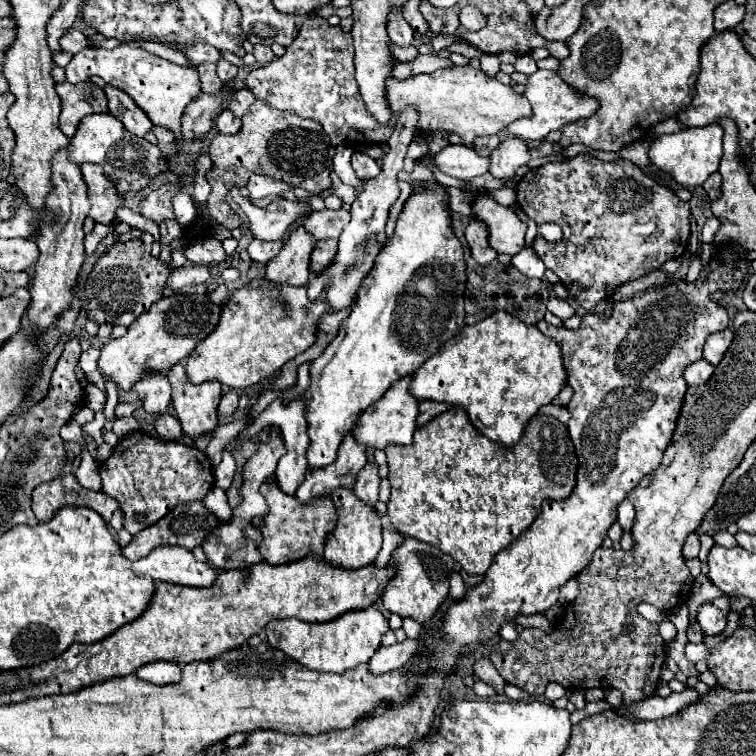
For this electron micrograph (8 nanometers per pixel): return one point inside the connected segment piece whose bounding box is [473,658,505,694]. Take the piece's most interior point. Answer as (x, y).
(484, 670)

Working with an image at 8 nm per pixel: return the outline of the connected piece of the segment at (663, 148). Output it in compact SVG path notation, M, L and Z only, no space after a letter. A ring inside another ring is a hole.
M711 124L705 128L687 128L675 134L663 134L653 140L649 146L649 160L659 170L671 174L681 186L701 186L709 174L717 172L719 160L723 154L723 128L719 124Z

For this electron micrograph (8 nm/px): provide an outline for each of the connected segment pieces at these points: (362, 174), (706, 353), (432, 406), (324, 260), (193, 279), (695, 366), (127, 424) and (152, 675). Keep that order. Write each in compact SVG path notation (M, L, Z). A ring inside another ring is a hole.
M355 152L351 156L351 164L353 164L353 170L357 172L359 178L375 178L379 174L377 162L371 156L367 156L365 152Z
M729 328L707 336L705 346L703 346L703 358L707 358L713 366L717 366L721 362L721 358L725 356L731 340L733 340L733 332Z
M423 400L423 402L419 404L419 408L421 408L421 412L419 412L419 418L417 418L417 426L423 426L423 424L427 424L431 418L435 418L435 416L439 416L441 412L449 410L451 406L449 406L449 404L443 404L443 402Z
M319 240L319 244L315 244L315 248L311 252L311 266L309 266L309 270L311 272L325 270L331 264L335 252L337 252L337 240Z
M183 266L183 268L177 268L171 272L169 276L169 286L173 290L179 290L183 286L189 286L189 284L201 284L201 282L209 282L209 268L207 266Z
M699 360L699 362L693 362L687 366L685 370L685 380L689 386L697 386L697 384L705 384L713 374L713 366L707 362L707 360Z
M133 416L117 418L117 420L113 422L113 432L115 432L119 438L125 438L125 436L133 434L135 430L139 430L139 422L137 422Z
M151 662L151 664L143 664L143 668L139 668L135 674L151 684L165 686L181 680L181 666L171 662Z

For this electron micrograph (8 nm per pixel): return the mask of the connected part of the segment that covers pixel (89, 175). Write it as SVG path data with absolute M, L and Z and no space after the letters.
M81 164L83 178L89 186L89 200L91 200L91 212L89 216L95 222L109 224L115 220L115 212L125 206L125 196L117 192L115 184L103 176L103 168L97 164Z

